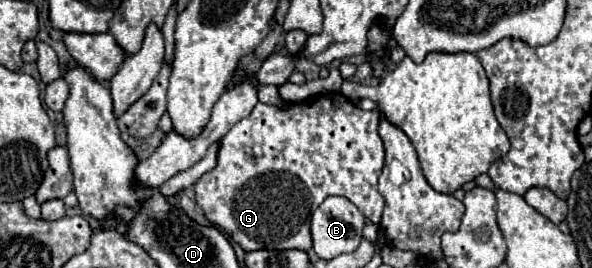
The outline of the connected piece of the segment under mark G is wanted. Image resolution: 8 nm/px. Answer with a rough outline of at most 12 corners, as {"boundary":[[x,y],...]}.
{"boundary":[[257,104],[195,184],[245,252],[311,250],[345,196],[379,224],[379,110]]}

